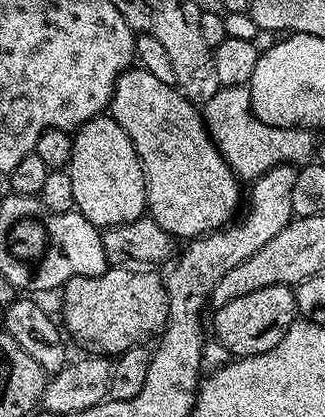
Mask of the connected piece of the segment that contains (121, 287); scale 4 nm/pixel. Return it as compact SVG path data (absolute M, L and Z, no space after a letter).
M110 267L98 277L73 277L63 286L65 293L65 325L68 336L82 341L86 350L97 355L116 355L136 345L149 343L156 333L160 334L167 323L167 291L162 274L146 271L141 267Z

